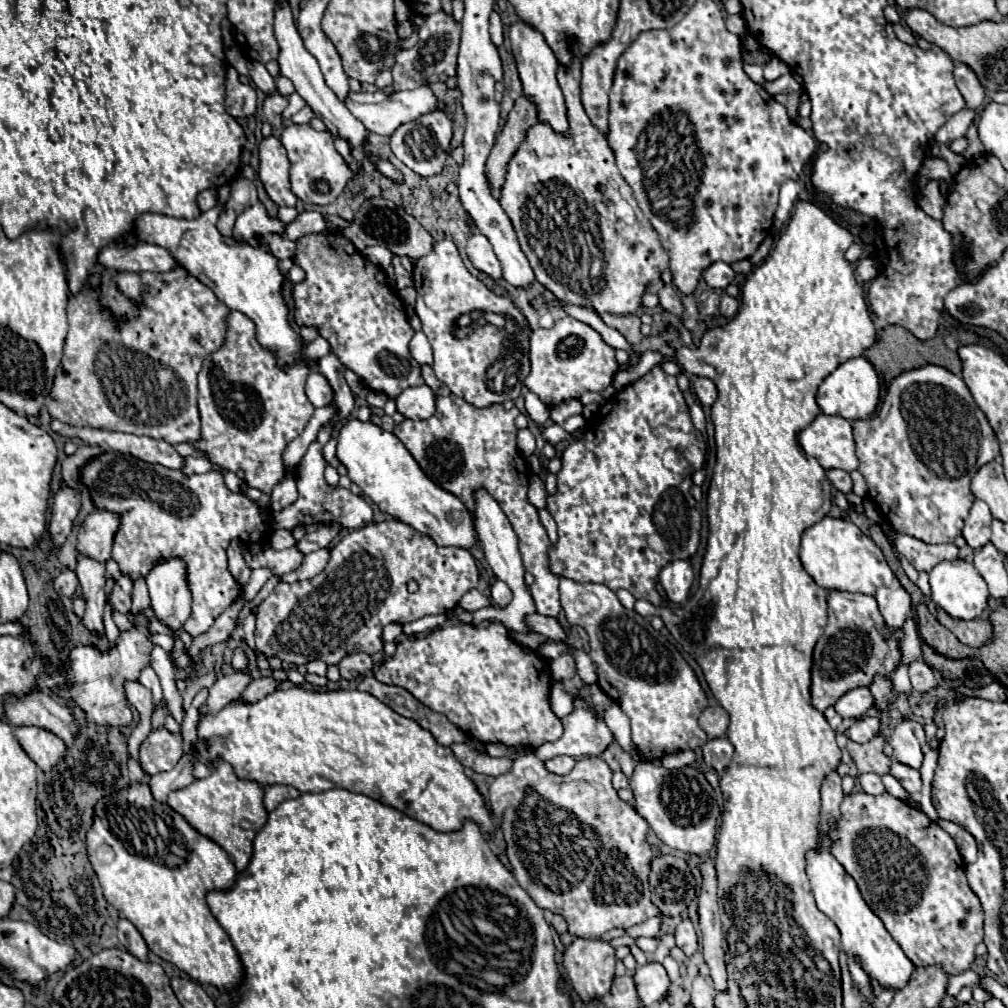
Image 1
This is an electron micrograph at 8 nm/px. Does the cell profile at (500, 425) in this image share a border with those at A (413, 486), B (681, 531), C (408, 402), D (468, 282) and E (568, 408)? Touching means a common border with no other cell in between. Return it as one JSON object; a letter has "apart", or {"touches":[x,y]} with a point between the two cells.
{"A":{"touches":[429,477]},"B":{"touches":[549,566]},"C":{"touches":[428,417]},"D":{"touches":[472,403]},"E":"apart"}

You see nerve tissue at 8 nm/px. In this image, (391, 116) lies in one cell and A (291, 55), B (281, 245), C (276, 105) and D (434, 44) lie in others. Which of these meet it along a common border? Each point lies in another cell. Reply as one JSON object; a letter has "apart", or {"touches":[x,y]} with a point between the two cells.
{"A":{"touches":[356,117]},"B":"apart","C":"apart","D":{"touches":[410,89]}}

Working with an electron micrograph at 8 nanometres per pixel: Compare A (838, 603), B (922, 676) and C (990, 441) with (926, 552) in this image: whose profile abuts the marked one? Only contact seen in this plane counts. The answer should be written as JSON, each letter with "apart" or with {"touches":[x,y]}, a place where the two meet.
{"A":"apart","B":"apart","C":{"touches":[917,537]}}

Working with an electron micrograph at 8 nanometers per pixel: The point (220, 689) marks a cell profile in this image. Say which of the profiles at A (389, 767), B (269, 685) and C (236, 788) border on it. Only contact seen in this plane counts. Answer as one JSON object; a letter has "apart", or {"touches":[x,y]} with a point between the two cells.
{"A":{"touches":[219,710]},"B":{"touches":[243,688]},"C":"apart"}

